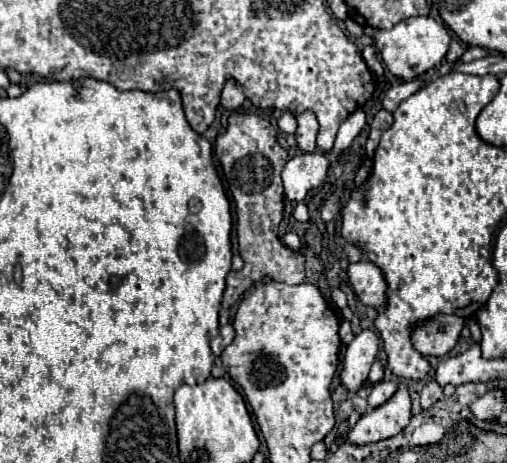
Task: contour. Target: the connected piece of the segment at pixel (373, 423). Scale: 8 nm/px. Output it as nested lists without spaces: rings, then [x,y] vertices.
[[[400,380],[396,394],[382,406],[366,412],[358,424],[350,430],[348,440],[354,444],[370,444],[384,438],[390,438],[406,428],[410,422],[410,394],[406,380]]]

